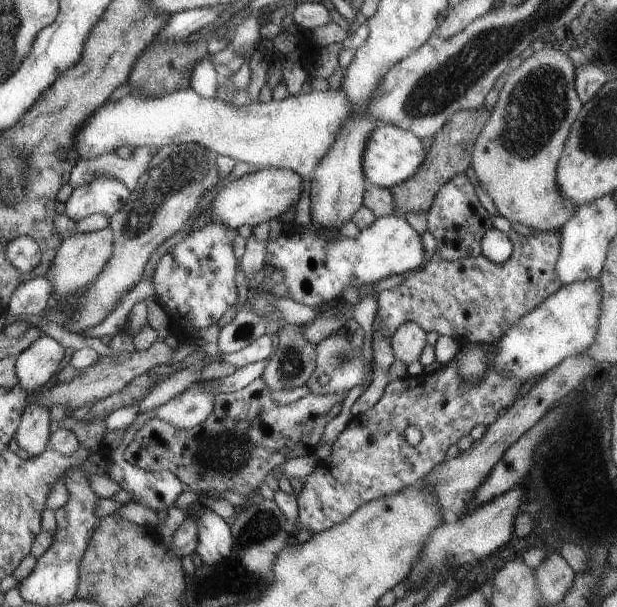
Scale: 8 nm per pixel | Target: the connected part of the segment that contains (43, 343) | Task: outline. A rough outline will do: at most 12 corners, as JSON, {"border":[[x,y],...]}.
{"border":[[43,334],[17,357],[27,394],[47,383],[65,357]]}

